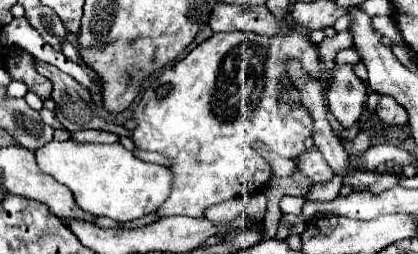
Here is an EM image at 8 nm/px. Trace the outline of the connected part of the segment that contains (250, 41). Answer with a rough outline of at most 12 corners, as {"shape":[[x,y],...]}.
{"shape":[[213,33],[143,89],[133,143],[171,161],[157,217],[205,209],[297,159],[285,59],[309,37]]}

